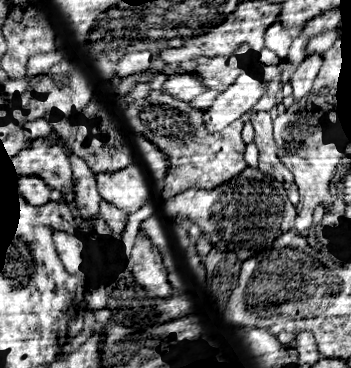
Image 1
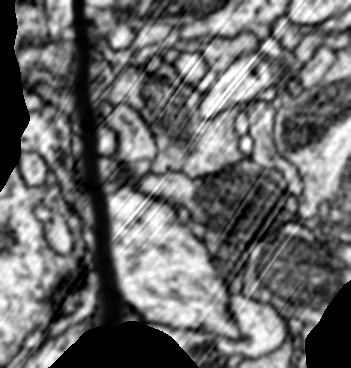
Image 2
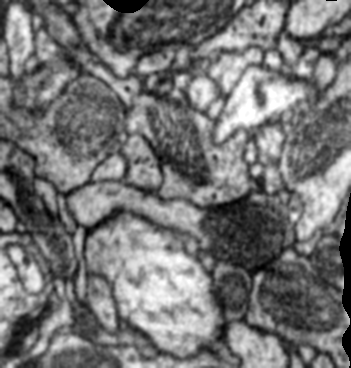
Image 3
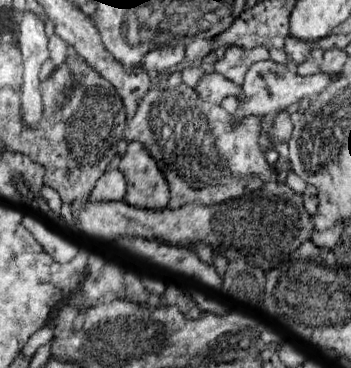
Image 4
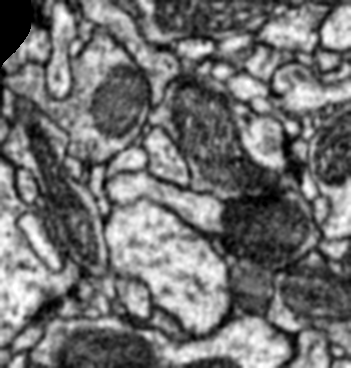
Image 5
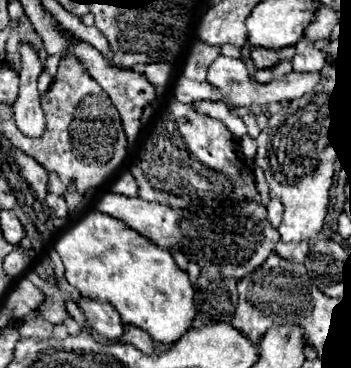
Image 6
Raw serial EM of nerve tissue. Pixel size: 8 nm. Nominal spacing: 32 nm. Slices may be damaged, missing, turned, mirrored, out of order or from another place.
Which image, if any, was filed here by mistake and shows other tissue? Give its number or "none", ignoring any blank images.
none

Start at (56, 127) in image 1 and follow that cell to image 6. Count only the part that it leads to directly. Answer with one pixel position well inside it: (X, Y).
(83, 144)

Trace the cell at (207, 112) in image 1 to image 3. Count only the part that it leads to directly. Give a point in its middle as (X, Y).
(258, 95)

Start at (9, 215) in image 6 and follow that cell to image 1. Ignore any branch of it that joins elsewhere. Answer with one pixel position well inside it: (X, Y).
(38, 195)

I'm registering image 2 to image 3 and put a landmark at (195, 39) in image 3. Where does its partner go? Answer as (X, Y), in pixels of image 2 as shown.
(190, 18)

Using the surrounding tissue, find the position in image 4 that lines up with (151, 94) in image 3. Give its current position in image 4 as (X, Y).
(155, 93)

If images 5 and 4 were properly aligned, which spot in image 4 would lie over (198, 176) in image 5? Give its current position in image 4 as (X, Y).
(178, 191)

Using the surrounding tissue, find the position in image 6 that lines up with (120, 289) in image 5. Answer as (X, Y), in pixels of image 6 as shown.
(84, 306)

